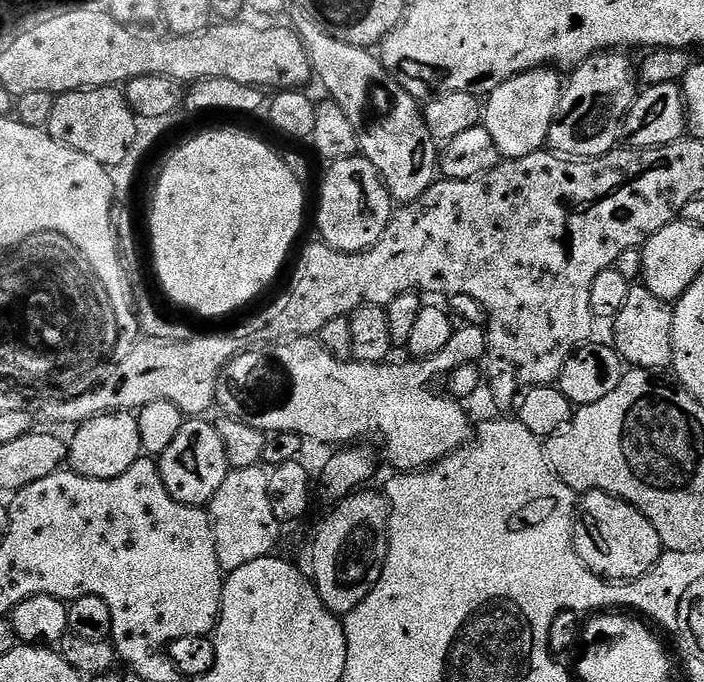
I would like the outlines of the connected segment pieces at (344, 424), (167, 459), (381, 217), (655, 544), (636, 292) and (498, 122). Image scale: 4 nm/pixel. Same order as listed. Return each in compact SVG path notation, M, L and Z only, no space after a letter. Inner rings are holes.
M471 327L464 330L453 331L450 342L442 346L438 354L428 357L427 360L409 359L409 364L392 364L385 362L382 364L357 364L352 360L339 360L334 354L330 354L316 338L296 338L291 342L260 342L255 346L248 346L245 350L237 351L236 357L227 364L222 373L222 379L216 385L215 403L224 407L223 415L233 420L240 420L246 426L254 426L265 434L274 432L293 432L298 434L305 441L317 440L320 444L336 444L334 446L352 446L357 442L368 442L380 439L380 444L384 447L384 452L388 455L388 460L392 464L397 464L400 472L411 472L413 470L424 470L429 466L435 466L439 460L446 458L452 452L464 447L470 439L470 428L468 432L468 416L464 413L465 405L457 400L455 396L449 396L443 391L435 392L432 383L436 379L447 377L448 373L453 372L458 366L480 362L485 359L488 351L488 337L483 327Z
M204 418L185 419L182 430L178 430L178 438L174 438L174 442L170 442L170 446L166 446L166 450L158 457L162 482L166 482L170 498L191 508L211 505L214 494L218 494L218 486L226 482L230 471L226 446L222 446L215 423L207 424L206 421Z
M362 154L345 160L331 161L328 173L320 184L320 205L316 208L316 228L320 231L319 239L336 248L339 252L364 252L373 248L380 241L386 226L392 220L394 201L388 195L384 179L374 170L374 166Z
M585 492L579 497L574 527L574 546L591 572L613 582L627 582L645 576L660 561L662 545L658 530L633 504L605 492Z
M633 286L630 290L630 298L626 298L626 306L617 314L611 325L611 343L624 359L625 365L632 368L646 368L649 370L660 370L656 368L672 368L672 335L674 334L673 305L667 300L658 298L658 294L650 294L650 290L643 286Z
M548 66L533 68L502 82L502 86L487 93L482 104L482 126L490 138L494 138L494 146L504 160L526 158L526 154L534 154L547 145L562 91L562 76L560 80L559 74Z

